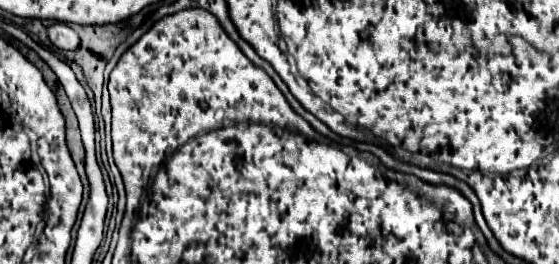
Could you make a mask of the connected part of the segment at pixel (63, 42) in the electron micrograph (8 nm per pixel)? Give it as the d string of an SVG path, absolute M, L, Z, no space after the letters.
M55 23L47 29L49 33L49 39L51 43L57 47L57 49L69 49L69 51L75 51L79 47L79 35L65 23Z

